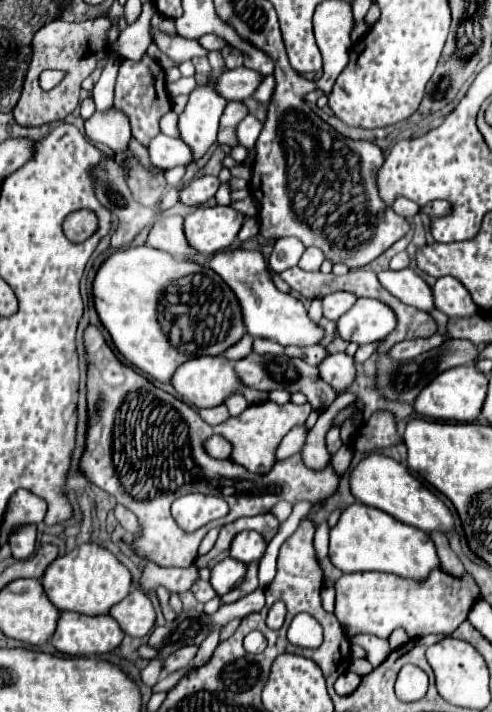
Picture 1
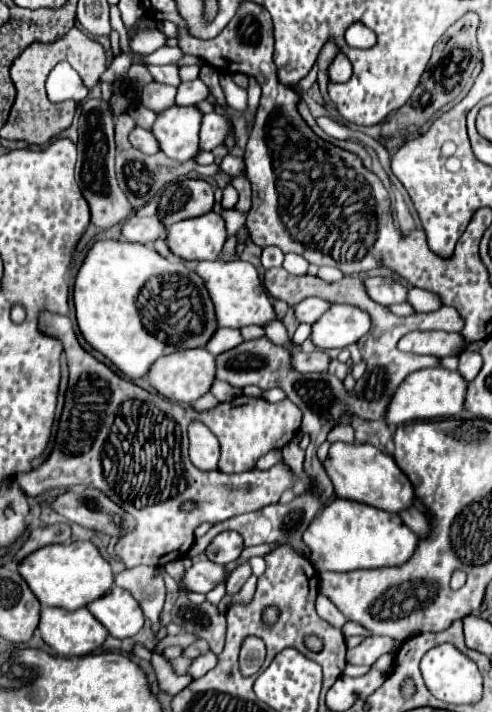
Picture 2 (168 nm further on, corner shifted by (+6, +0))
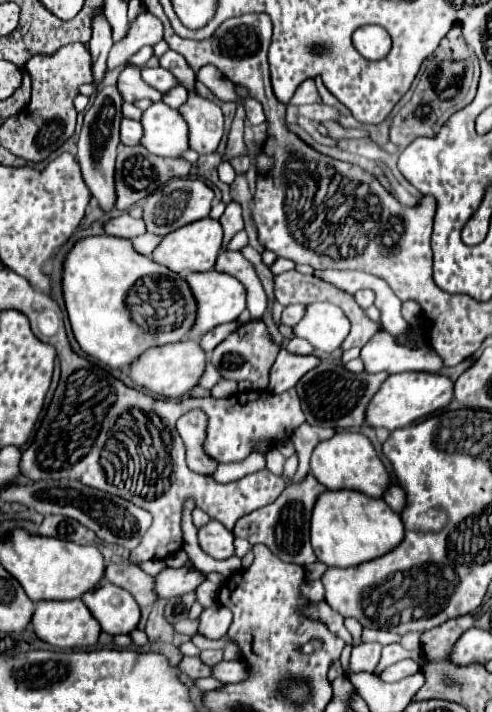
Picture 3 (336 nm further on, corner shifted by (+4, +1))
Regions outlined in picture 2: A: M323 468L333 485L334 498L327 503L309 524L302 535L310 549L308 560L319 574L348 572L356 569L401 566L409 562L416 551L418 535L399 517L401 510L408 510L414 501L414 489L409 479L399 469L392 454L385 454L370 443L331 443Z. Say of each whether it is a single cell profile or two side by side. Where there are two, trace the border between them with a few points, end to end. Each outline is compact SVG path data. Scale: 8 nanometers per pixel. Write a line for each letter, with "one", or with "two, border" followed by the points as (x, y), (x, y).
A: two, border (335, 497), (357, 500), (398, 514)

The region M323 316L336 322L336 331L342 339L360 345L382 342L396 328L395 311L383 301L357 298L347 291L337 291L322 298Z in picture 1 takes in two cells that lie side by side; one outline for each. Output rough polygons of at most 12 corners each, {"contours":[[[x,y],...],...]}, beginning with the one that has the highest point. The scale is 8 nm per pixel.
{"contours":[[[337,291],[322,298],[323,316],[337,321],[358,301]],[[358,298],[336,321],[342,339],[382,342],[396,328],[383,301]]]}

